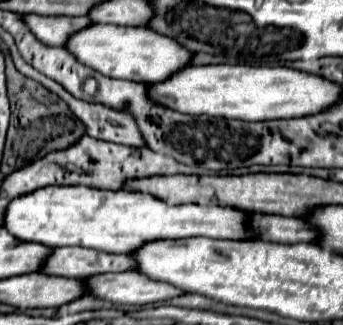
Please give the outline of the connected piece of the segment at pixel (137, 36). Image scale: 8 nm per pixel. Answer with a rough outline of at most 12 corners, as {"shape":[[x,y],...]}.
{"shape":[[102,23],[68,49],[102,75],[150,85],[194,53],[152,29]]}

